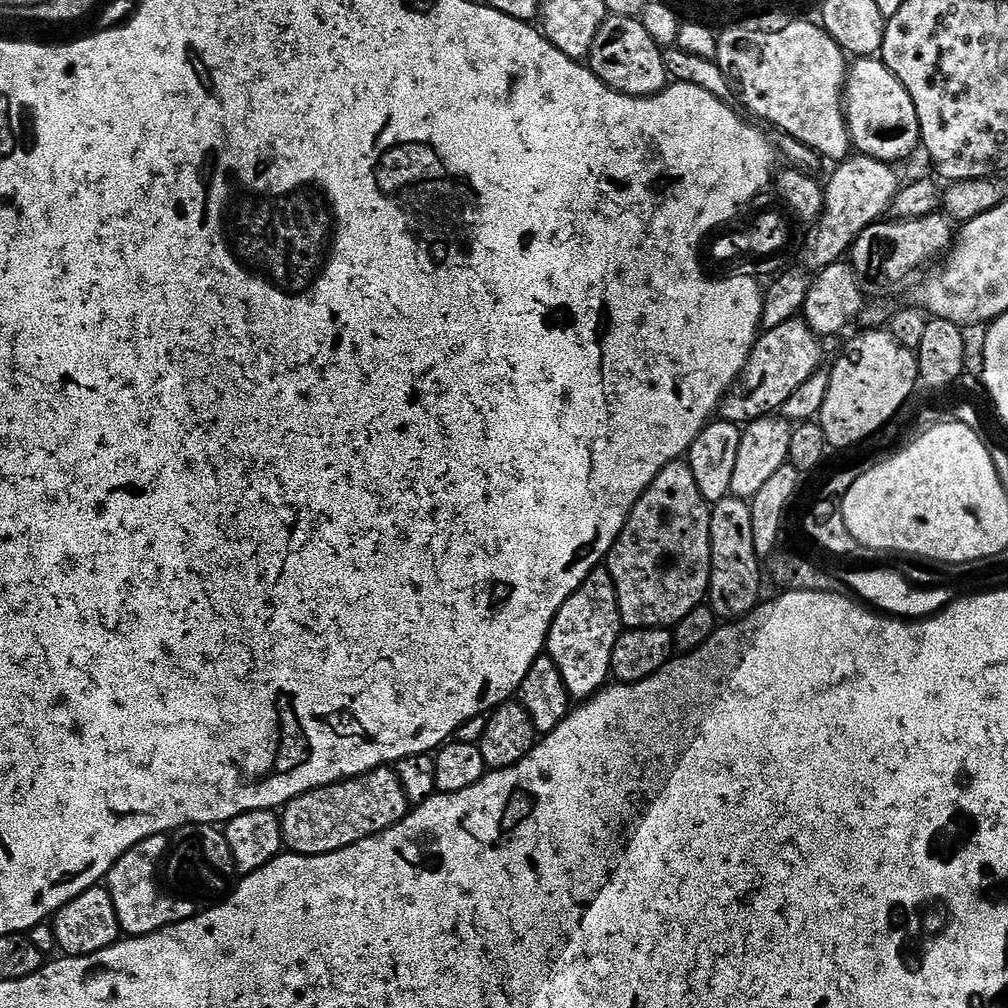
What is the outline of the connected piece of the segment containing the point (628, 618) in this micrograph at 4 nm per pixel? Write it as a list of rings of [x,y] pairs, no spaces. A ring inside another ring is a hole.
[[[684,462],[666,465],[656,475],[652,485],[641,494],[640,501],[632,507],[628,523],[620,531],[615,546],[606,557],[606,567],[616,587],[620,623],[625,629],[671,629],[680,624],[686,614],[705,603],[712,577],[711,525],[712,508],[702,498],[691,468]]]

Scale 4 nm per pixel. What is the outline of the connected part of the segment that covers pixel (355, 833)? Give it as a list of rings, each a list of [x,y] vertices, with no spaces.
[[[388,766],[376,768],[355,780],[341,780],[339,784],[315,788],[285,804],[280,816],[283,847],[300,856],[330,854],[393,828],[409,811],[408,799],[395,771]]]

